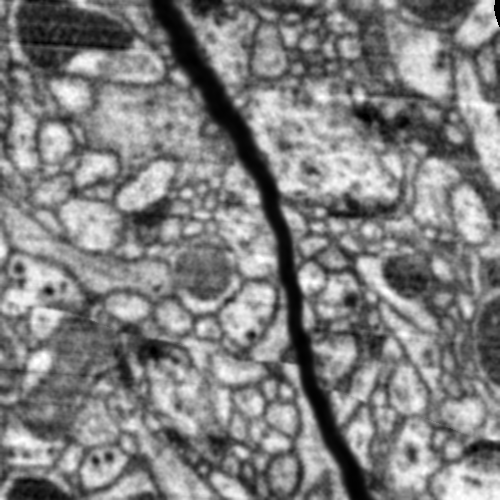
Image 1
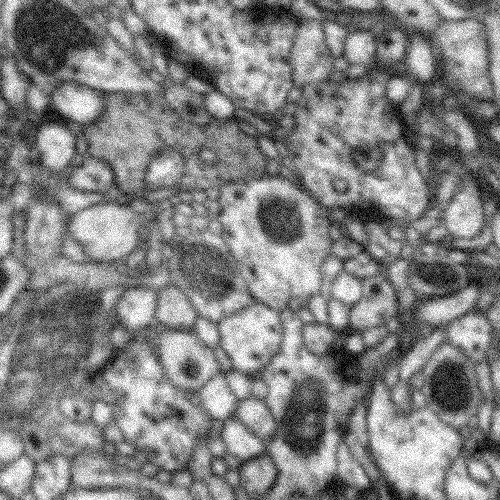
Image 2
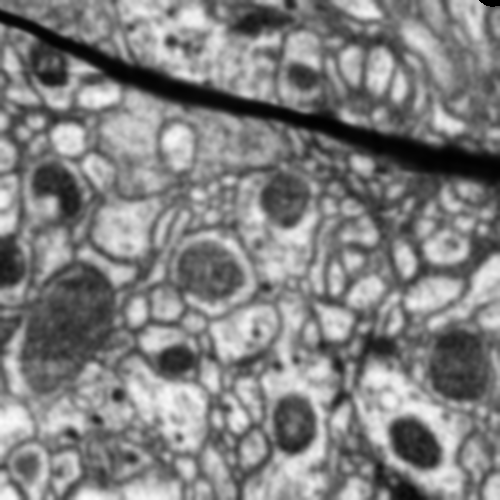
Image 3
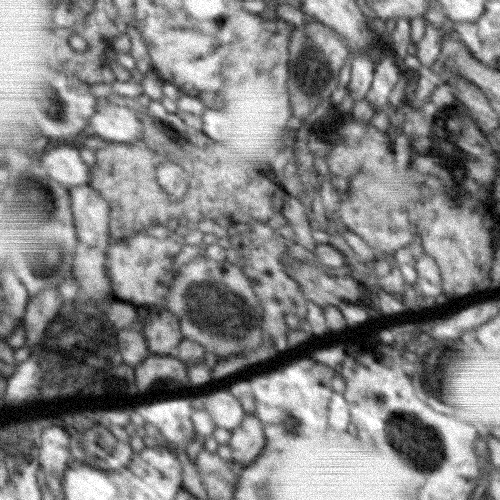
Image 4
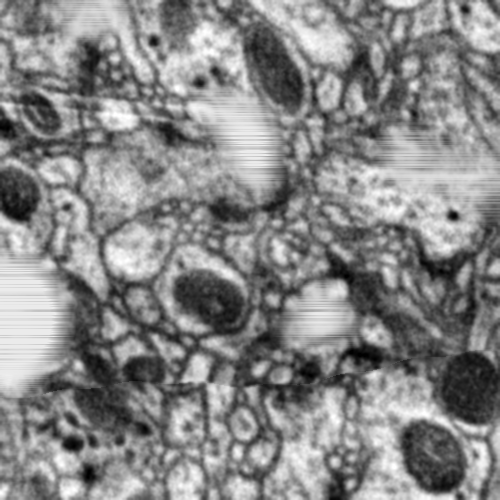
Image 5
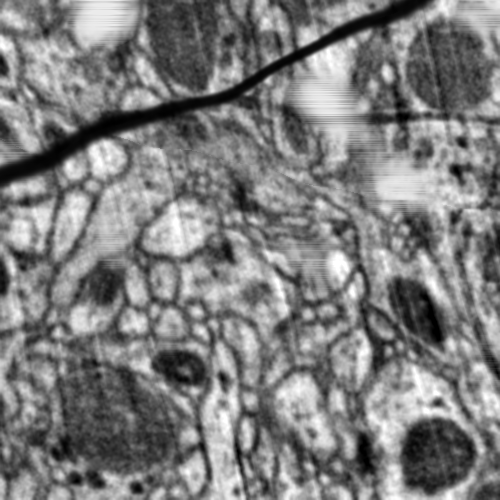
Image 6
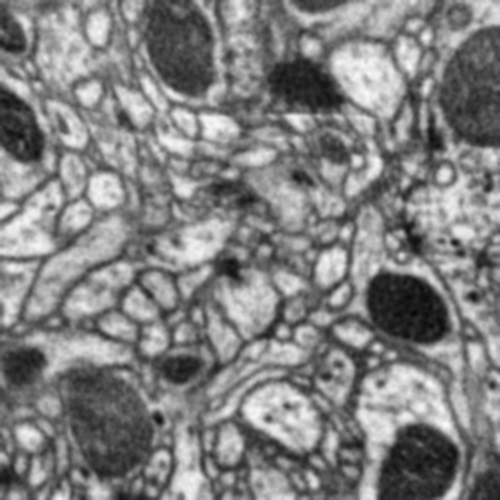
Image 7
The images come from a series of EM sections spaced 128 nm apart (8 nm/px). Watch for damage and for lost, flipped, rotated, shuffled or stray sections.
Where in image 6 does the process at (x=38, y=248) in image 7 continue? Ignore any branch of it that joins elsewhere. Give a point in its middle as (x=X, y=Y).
(x=29, y=230)

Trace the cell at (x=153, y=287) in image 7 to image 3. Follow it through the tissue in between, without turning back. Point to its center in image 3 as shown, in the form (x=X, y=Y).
(x=168, y=306)

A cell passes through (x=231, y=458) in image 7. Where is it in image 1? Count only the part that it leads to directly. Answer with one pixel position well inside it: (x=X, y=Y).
(x=285, y=475)

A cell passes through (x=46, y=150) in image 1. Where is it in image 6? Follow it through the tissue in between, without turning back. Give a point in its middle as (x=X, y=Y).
(x=108, y=156)

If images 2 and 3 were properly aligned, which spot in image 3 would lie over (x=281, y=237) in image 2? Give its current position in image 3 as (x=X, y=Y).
(x=287, y=211)

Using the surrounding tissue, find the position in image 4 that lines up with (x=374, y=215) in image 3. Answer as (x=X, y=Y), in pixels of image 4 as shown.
(x=360, y=273)

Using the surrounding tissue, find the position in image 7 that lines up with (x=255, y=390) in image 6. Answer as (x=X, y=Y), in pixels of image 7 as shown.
(x=231, y=393)

